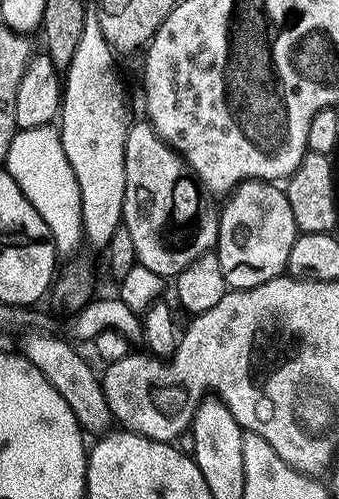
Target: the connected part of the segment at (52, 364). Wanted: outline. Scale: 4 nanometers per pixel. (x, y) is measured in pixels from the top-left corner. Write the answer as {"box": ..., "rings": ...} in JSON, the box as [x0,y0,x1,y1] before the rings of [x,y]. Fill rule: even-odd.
{"box":[20,331,113,435],"rings":[[[32,331],[23,336],[24,343],[20,347],[22,354],[30,364],[35,365],[37,372],[44,375],[45,379],[53,386],[54,389],[68,402],[68,407],[72,409],[73,415],[76,417],[78,424],[87,433],[96,433],[95,435],[105,434],[113,424],[113,415],[108,409],[107,399],[104,397],[101,380],[97,372],[93,371],[89,363],[74,349],[71,345],[52,335],[44,335],[42,331]]]}

